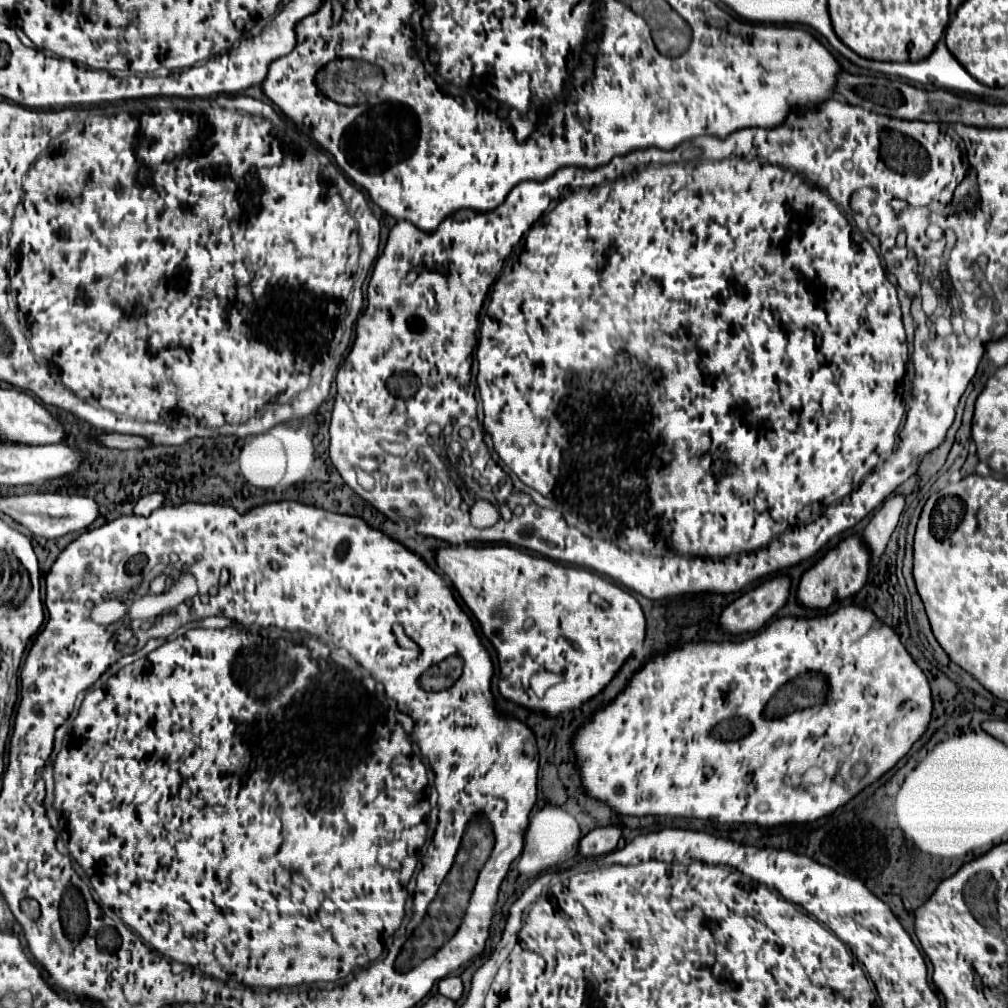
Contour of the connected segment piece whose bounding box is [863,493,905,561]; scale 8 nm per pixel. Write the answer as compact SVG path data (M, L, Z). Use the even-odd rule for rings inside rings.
M893 495L889 497L879 509L877 513L871 517L869 525L863 531L863 541L867 543L873 561L885 551L885 545L893 533L893 529L899 523L899 515L905 507L905 497L903 495Z

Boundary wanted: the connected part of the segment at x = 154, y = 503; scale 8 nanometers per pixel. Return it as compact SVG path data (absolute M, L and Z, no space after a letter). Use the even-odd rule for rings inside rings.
M155 491L155 493L149 493L149 495L141 497L135 505L135 515L145 515L147 517L151 511L155 511L163 505L163 499L165 499L165 495L161 491Z

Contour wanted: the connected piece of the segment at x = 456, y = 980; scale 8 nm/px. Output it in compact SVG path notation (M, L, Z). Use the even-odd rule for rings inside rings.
M445 977L439 983L439 993L457 1001L463 995L463 981L461 981L461 977Z

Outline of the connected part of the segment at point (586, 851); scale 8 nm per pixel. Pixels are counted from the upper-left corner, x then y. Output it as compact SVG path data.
M599 827L589 831L579 841L579 855L583 857L599 857L605 853L611 853L621 837L621 831L617 827Z

